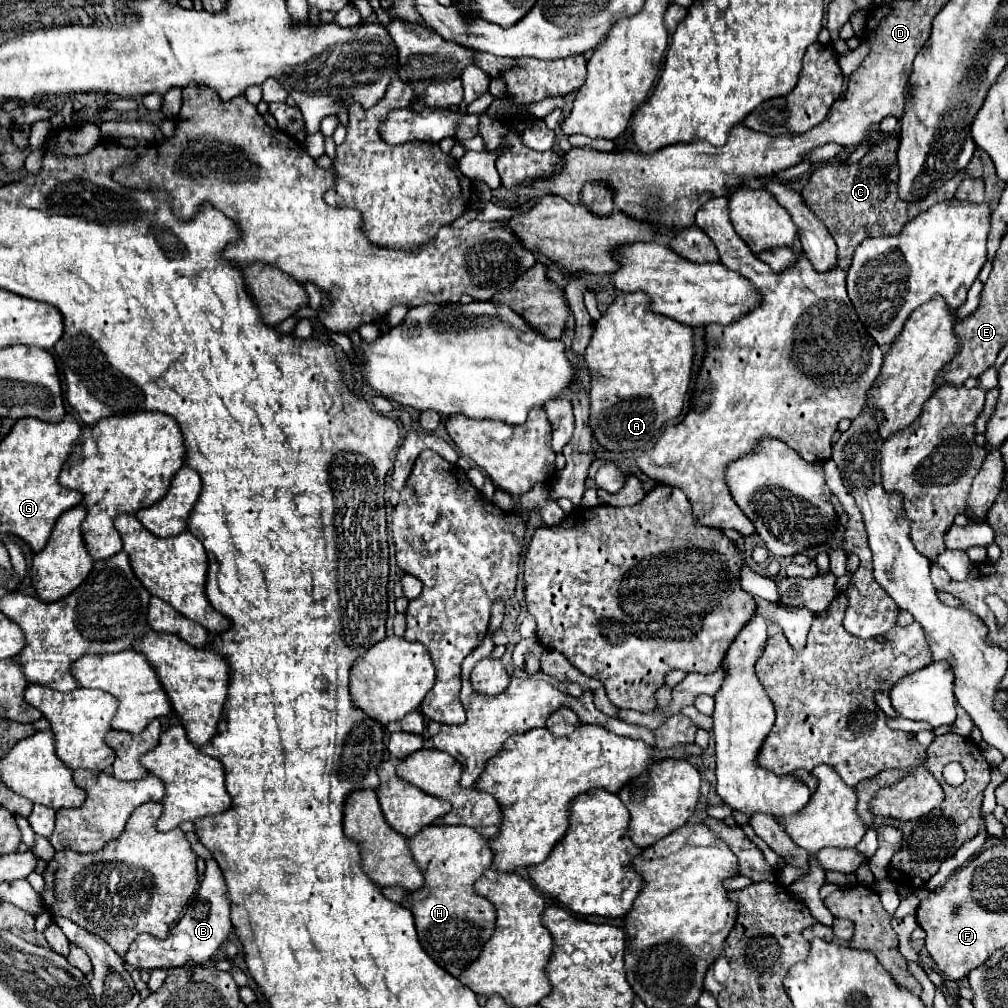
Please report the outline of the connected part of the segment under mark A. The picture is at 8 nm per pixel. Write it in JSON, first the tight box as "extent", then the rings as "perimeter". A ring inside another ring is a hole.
{"extent":[585,292,693,452],"perimeter":[[[643,292],[619,294],[609,304],[607,312],[593,324],[593,338],[585,350],[585,364],[591,372],[589,428],[593,440],[609,452],[645,450],[659,438],[661,432],[657,430],[683,410],[693,366],[693,330],[687,324],[651,312],[649,298]]]}

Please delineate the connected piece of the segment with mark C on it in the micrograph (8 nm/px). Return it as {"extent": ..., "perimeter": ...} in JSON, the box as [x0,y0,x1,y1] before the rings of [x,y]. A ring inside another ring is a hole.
{"extent":[801,134,919,270],"perimeter":[[[885,134],[865,154],[863,160],[855,164],[847,164],[845,160],[833,160],[819,170],[813,170],[809,182],[801,192],[807,206],[825,222],[829,234],[837,242],[837,266],[843,270],[849,270],[853,252],[861,244],[861,240],[869,236],[899,234],[903,224],[915,218],[915,214],[919,214],[911,212],[911,202],[901,200],[897,192],[897,146],[899,136]]]}

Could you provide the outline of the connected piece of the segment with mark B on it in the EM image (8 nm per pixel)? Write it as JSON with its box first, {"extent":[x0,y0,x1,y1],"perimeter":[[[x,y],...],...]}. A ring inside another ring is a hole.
{"extent":[123,858,233,970],"perimeter":[[[211,858],[211,860],[205,860],[205,874],[203,874],[201,886],[197,890],[197,896],[187,906],[181,922],[169,932],[169,938],[153,940],[153,936],[141,934],[135,938],[135,942],[131,944],[131,948],[123,956],[123,960],[137,970],[173,968],[173,966],[183,966],[183,964],[203,964],[203,962],[209,962],[211,956],[217,952],[217,948],[227,940],[227,934],[231,932],[231,928],[233,926],[229,920],[229,900],[225,894],[225,880],[223,880],[219,864]]]}

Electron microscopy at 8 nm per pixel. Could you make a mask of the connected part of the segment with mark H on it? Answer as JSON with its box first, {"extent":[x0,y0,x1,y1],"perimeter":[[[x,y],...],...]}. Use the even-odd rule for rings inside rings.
{"extent":[401,826,495,978],"perimeter":[[[427,826],[419,834],[415,834],[415,838],[409,840],[409,848],[411,848],[413,860],[417,862],[425,878],[425,884],[415,892],[407,892],[401,904],[407,910],[411,910],[415,918],[415,928],[417,928],[417,936],[423,950],[451,976],[459,978],[459,974],[481,954],[485,942],[491,938],[495,930],[493,904],[473,890],[475,880],[491,866],[493,852],[487,848],[487,838],[479,836],[475,828],[469,828],[469,826]]]}

